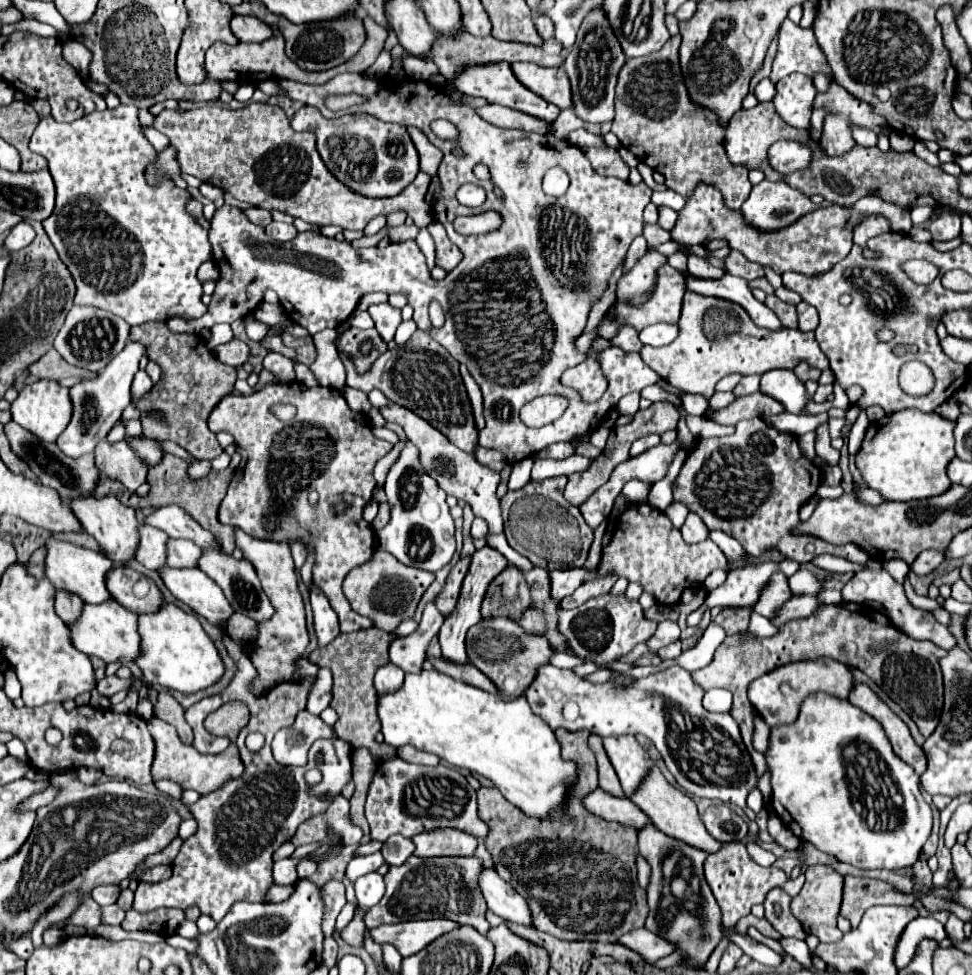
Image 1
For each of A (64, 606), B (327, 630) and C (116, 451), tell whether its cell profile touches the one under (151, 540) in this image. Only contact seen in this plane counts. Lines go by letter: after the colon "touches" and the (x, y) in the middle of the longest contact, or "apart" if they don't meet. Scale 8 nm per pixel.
A: apart
B: apart
C: apart

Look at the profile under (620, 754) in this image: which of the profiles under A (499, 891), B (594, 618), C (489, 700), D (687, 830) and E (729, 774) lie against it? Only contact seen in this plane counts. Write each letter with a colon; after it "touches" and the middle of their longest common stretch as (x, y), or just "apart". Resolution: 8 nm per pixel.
A: apart
B: apart
C: apart
D: touches (642, 783)
E: touches (618, 735)

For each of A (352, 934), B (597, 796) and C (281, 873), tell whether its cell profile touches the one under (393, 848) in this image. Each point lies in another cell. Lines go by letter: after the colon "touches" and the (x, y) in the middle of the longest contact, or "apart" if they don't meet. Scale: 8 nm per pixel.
A: apart
B: apart
C: apart

